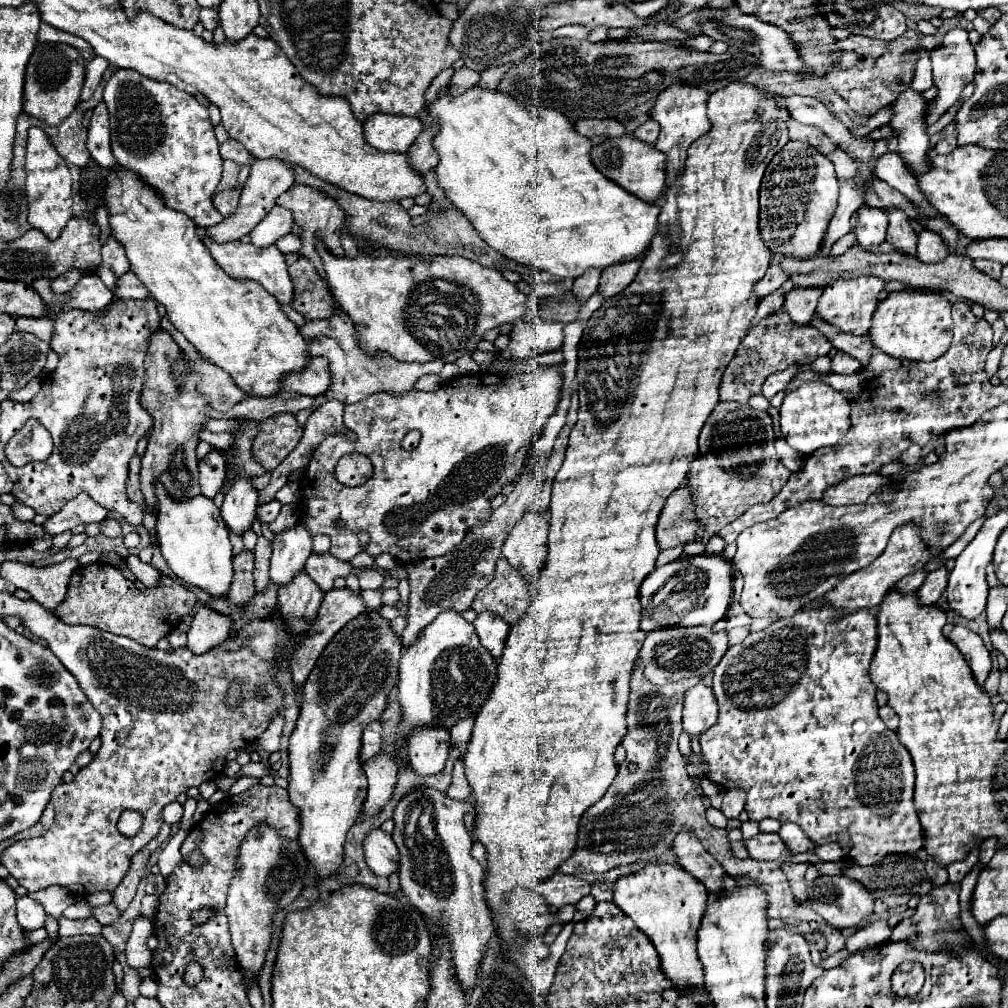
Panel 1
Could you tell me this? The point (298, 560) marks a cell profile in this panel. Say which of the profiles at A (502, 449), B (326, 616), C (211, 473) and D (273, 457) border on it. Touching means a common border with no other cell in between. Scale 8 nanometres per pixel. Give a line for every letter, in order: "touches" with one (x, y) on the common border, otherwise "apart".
A: touches (305, 528)
B: apart
C: apart
D: apart

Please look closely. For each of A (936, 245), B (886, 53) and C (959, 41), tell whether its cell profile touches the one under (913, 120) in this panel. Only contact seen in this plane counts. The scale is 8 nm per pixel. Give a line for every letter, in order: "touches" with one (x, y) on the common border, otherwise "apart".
A: apart
B: touches (899, 95)
C: touches (925, 113)

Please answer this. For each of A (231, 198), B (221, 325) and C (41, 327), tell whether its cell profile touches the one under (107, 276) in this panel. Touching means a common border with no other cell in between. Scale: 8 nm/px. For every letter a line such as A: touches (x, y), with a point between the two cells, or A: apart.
A: apart
B: touches (124, 250)
C: apart

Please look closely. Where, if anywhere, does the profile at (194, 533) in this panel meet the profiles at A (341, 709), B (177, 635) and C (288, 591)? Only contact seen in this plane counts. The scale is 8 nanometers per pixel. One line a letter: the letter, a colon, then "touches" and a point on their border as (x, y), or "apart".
A: apart
B: apart
C: apart

